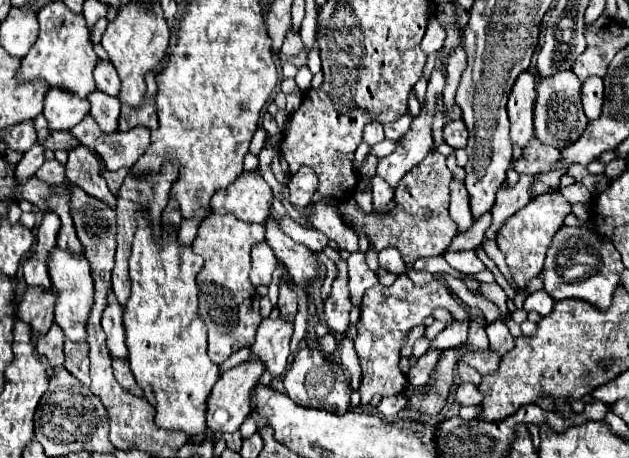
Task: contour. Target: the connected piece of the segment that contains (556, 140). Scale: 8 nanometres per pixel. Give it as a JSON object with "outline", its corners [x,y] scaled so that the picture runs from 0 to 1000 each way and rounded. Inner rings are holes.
{"outline":[[[887,155],[884,164],[874,164],[871,172],[855,177],[852,186],[855,212],[849,229],[849,290],[852,290],[852,303],[859,303],[859,312],[884,325],[897,325],[928,290],[935,260],[925,242],[922,190],[925,190],[925,177],[909,155]]]}

